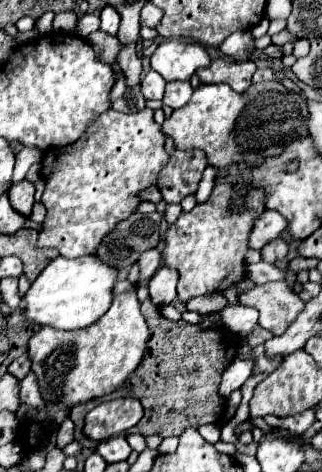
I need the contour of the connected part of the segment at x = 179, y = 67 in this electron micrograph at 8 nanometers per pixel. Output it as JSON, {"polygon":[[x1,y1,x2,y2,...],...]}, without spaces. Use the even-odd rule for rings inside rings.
{"polygon":[[177,39,159,43,157,51,151,55,151,69,165,81,187,81,199,67,207,67,209,63,211,59,203,45,183,43]]}

